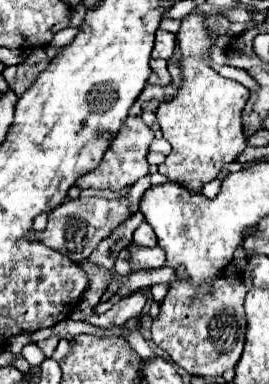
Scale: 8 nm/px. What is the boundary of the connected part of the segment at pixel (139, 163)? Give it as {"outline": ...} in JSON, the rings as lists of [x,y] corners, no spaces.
{"outline":[[[130,116],[122,124],[122,128],[120,128],[116,140],[112,142],[112,146],[108,148],[102,164],[94,172],[80,176],[76,180],[76,186],[78,188],[108,188],[108,190],[114,190],[114,192],[118,192],[126,186],[132,186],[138,178],[148,174],[150,166],[146,162],[146,154],[148,154],[148,146],[150,146],[152,140],[154,140],[154,132],[140,120],[140,116]]]}

